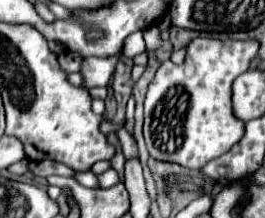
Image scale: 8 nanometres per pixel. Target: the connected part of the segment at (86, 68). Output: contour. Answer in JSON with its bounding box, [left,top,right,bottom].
[81,51,121,87]

